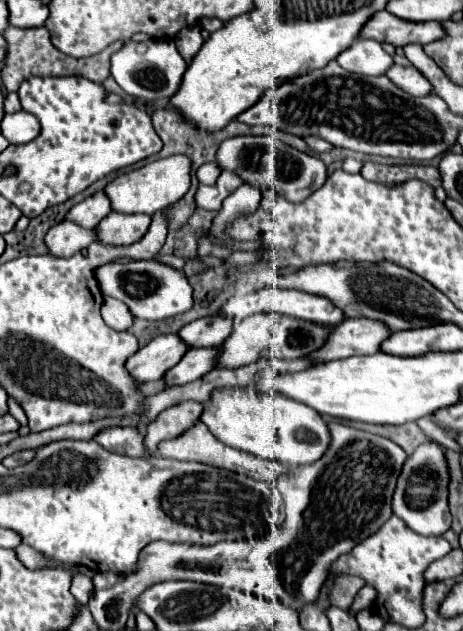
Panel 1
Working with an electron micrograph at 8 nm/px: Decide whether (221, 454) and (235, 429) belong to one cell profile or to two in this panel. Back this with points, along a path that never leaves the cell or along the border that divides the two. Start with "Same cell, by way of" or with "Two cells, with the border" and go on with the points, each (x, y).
Two cells, with the border (199, 421), (202, 421), (220, 442), (224, 442), (224, 444), (244, 452), (251, 452), (260, 458), (273, 460), (287, 466)

